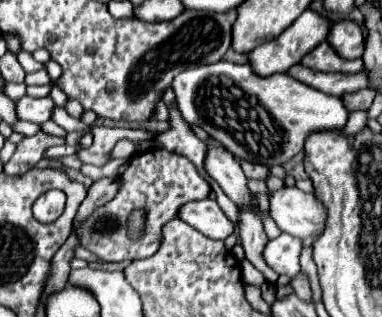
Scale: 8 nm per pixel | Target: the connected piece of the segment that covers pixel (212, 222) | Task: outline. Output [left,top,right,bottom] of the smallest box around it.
[177,198,235,240]

